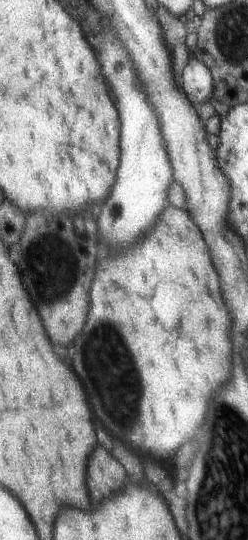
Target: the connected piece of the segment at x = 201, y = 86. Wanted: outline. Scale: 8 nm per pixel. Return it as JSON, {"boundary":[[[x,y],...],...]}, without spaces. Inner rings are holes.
{"boundary":[[[196,57],[190,59],[190,64],[186,66],[184,72],[184,88],[190,94],[190,100],[196,106],[202,106],[206,102],[212,102],[215,99],[216,81],[214,73],[209,65],[204,64]]]}

